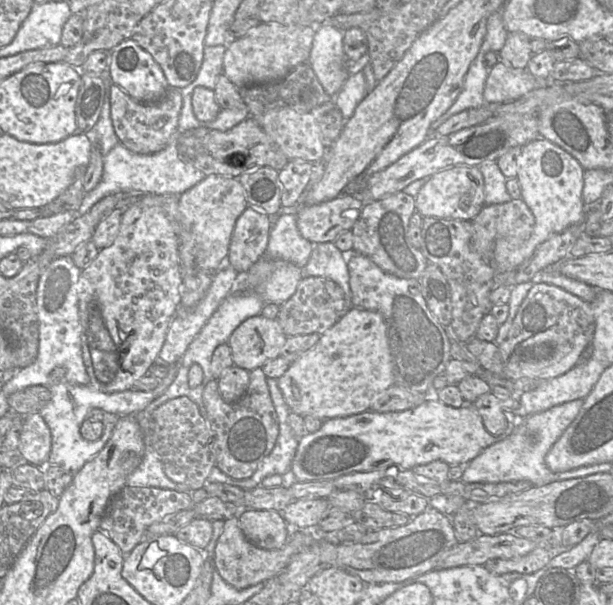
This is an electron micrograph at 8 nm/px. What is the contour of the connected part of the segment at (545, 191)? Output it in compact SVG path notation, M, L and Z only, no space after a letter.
M538 137L522 147L518 158L517 180L521 199L531 210L535 224L526 240L498 238L493 245L492 262L495 272L506 272L526 261L535 249L549 237L584 220L586 205L582 199L584 168L556 144Z

